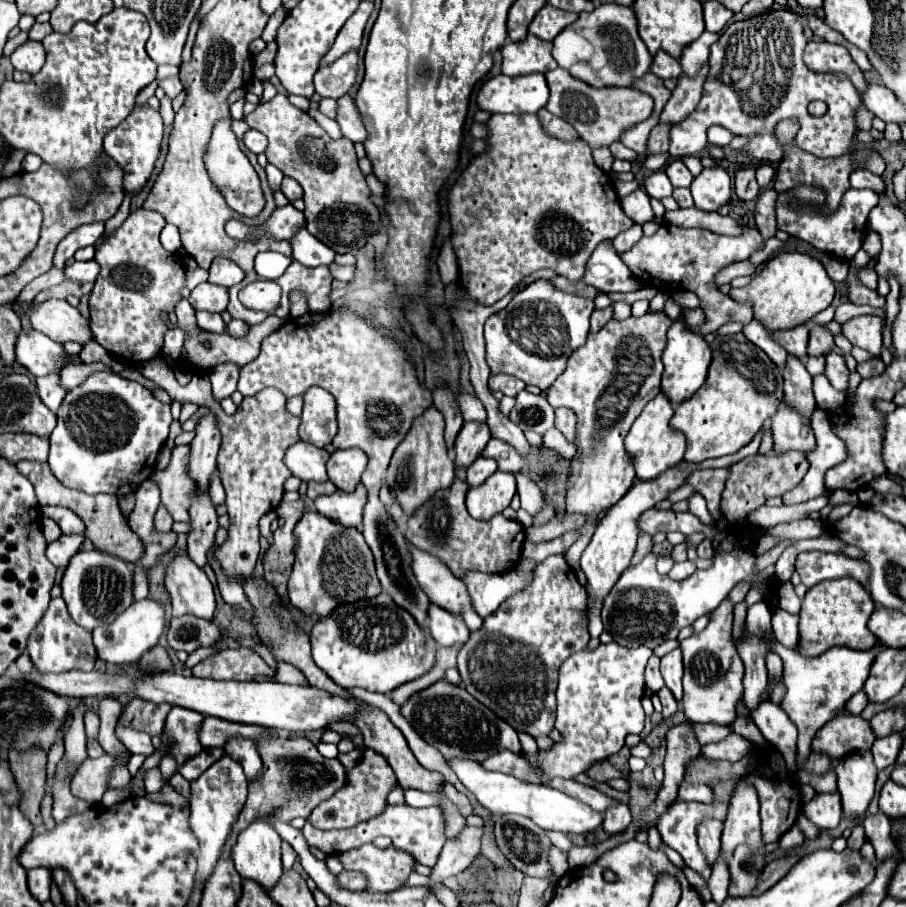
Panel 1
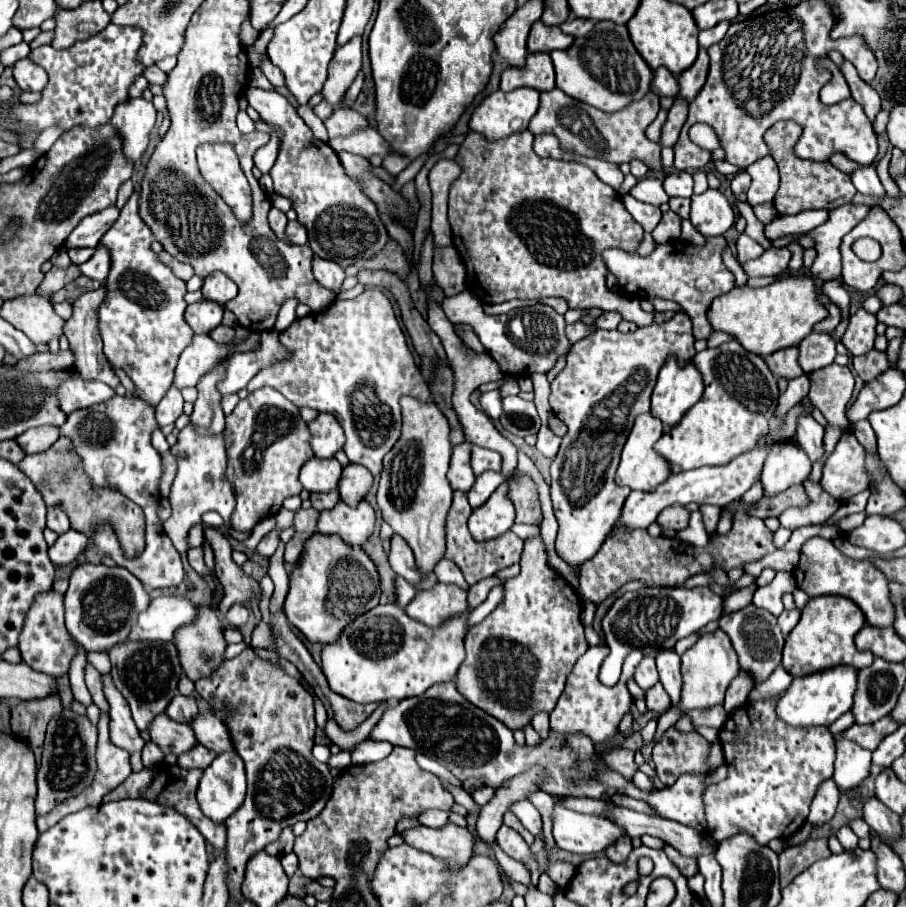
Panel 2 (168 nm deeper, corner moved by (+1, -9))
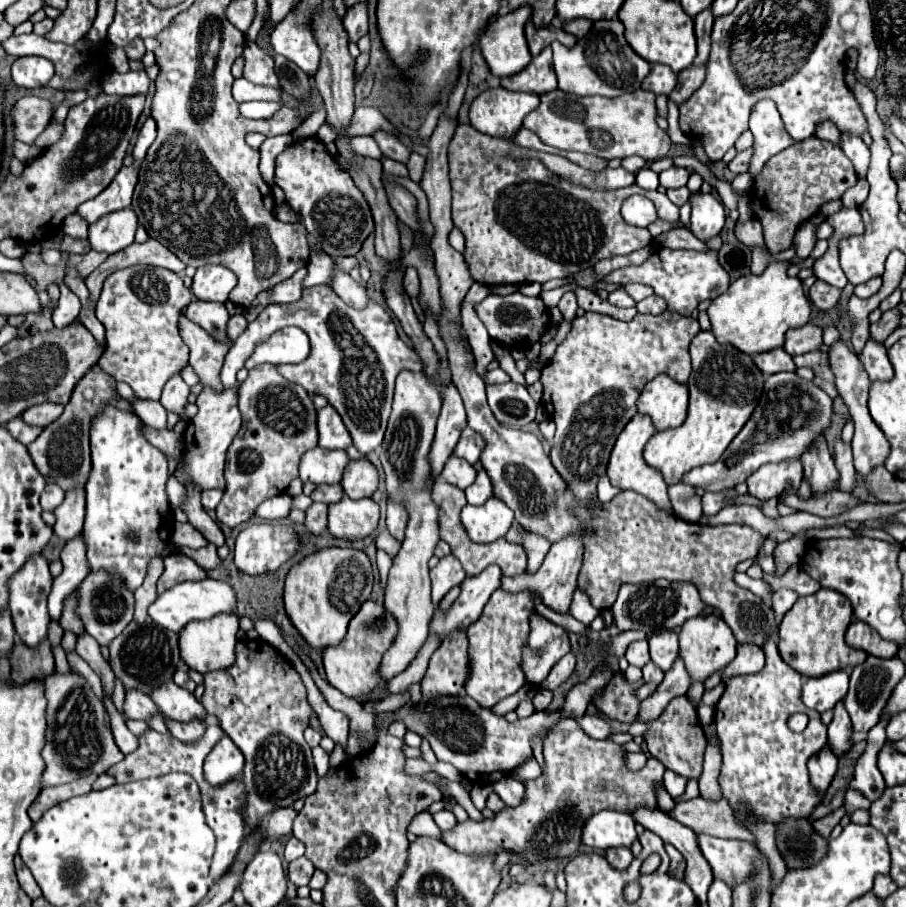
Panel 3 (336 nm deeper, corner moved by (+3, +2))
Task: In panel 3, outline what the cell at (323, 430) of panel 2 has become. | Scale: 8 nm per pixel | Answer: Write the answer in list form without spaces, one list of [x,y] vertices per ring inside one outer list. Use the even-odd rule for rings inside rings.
[[[330,404],[318,410],[318,446],[326,450],[334,450],[334,448],[344,450],[350,444],[352,444],[352,438],[340,414]]]

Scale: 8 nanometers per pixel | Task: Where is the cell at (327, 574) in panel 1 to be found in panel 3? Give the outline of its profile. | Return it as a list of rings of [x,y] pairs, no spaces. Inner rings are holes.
[[[336,546],[322,548],[290,568],[284,586],[284,606],[292,624],[306,638],[306,642],[312,648],[322,650],[344,638],[348,622],[370,598],[372,586],[372,562],[362,550]]]

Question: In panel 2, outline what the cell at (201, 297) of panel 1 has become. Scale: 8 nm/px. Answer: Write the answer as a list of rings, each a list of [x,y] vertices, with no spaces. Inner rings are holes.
[[[198,301],[186,307],[184,313],[186,323],[192,327],[194,333],[210,333],[210,329],[218,327],[222,321],[222,305],[216,305],[214,301]]]

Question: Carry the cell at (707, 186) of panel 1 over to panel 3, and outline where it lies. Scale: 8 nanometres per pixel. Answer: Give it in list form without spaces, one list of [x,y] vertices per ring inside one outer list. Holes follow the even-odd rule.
[[[696,192],[690,196],[692,206],[692,224],[690,230],[700,240],[708,240],[712,236],[718,236],[724,226],[724,204],[720,198],[716,198],[712,192]]]

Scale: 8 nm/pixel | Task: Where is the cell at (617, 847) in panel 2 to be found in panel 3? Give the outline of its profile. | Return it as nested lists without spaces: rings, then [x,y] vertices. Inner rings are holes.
[[[618,846],[618,848],[608,848],[606,850],[606,860],[616,866],[616,868],[626,868],[632,862],[632,852],[626,846]]]

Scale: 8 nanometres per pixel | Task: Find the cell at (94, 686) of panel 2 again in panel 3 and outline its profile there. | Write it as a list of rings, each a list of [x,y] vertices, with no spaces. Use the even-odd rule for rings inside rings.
[[[70,594],[66,598],[66,604],[64,604],[64,612],[62,612],[62,618],[60,618],[60,626],[66,632],[74,632],[76,636],[82,636],[84,634],[84,626],[80,622],[80,618],[76,618],[74,608],[76,608],[76,594]]]

